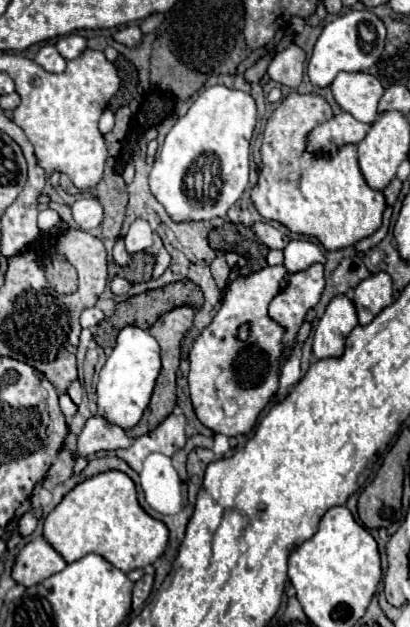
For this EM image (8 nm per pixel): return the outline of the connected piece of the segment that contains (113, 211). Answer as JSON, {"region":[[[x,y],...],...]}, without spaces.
{"region":[[[105,138],[105,142],[107,142],[107,148],[109,148],[105,178],[97,186],[91,188],[91,196],[95,196],[105,210],[105,218],[103,218],[103,224],[101,224],[101,234],[105,238],[117,240],[121,224],[125,220],[127,188],[125,188],[123,178],[113,172],[113,164],[115,164],[115,156],[121,150],[123,138]]]}

